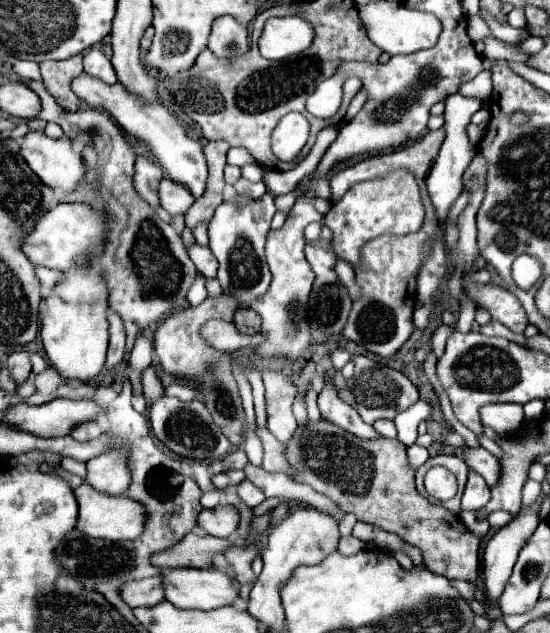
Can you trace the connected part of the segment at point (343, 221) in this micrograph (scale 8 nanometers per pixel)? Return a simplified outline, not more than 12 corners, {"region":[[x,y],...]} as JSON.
{"region":[[409,171],[357,183],[323,223],[351,267],[367,239],[419,231]]}

